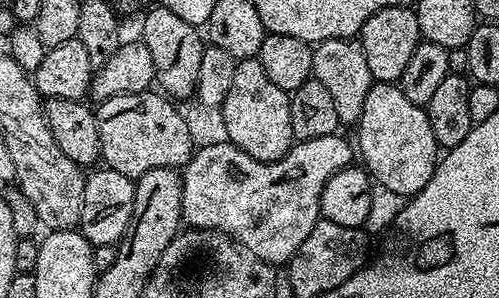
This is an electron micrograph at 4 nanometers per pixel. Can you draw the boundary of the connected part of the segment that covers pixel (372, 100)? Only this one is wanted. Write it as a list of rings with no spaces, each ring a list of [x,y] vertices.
[[[372,82],[357,130],[357,151],[363,154],[362,166],[378,186],[410,197],[429,185],[429,177],[433,177],[435,164],[441,158],[441,148],[433,137],[433,125],[429,125],[426,110],[409,101],[398,83]]]

